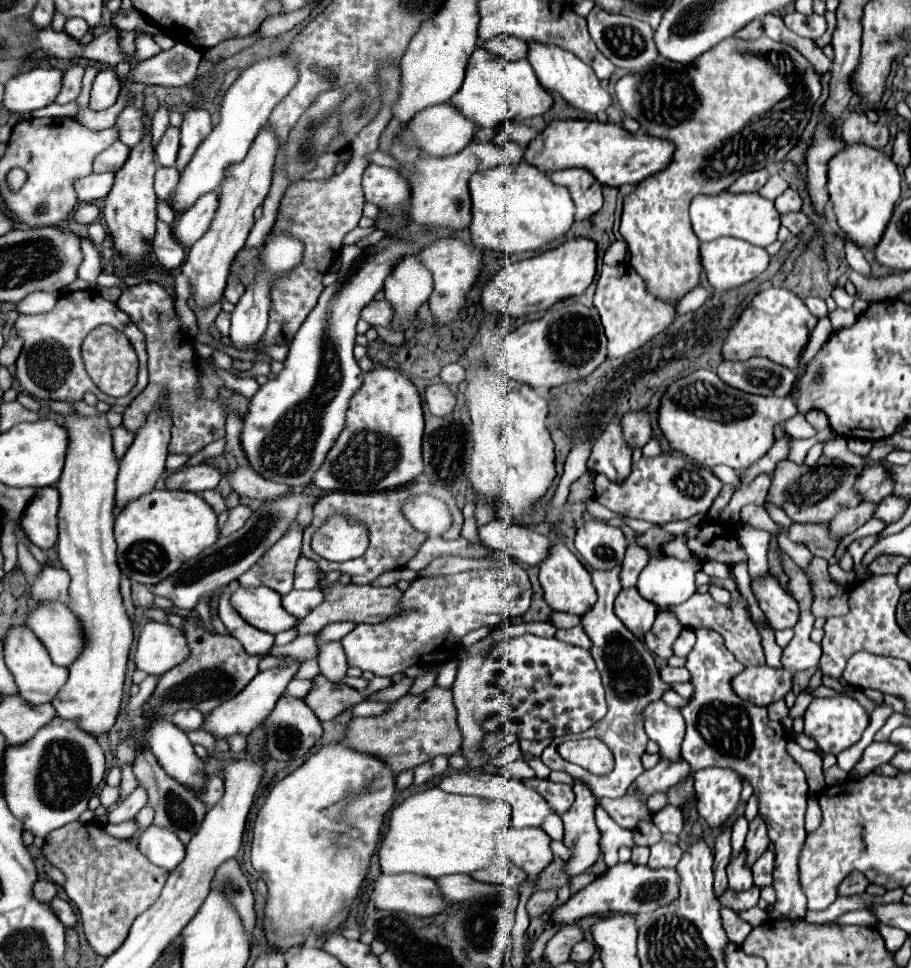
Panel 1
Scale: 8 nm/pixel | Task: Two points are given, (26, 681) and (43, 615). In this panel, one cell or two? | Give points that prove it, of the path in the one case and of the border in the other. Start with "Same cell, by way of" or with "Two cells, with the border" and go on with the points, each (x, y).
Two cells, with the border (23, 625), (28, 630), (31, 630), (33, 635), (36, 635), (36, 638), (44, 645), (54, 664), (67, 667)

